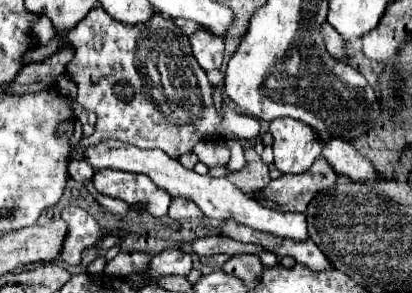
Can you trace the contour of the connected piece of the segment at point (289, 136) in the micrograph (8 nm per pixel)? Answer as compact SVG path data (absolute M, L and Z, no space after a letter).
M278 118L270 124L274 136L274 166L282 174L298 174L312 166L322 154L322 144L308 124L300 124L290 118Z

